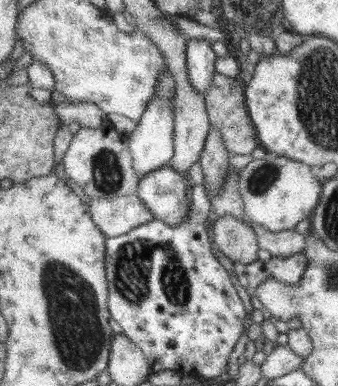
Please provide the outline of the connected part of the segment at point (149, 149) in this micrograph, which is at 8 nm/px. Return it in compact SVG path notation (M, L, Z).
M165 67L159 74L157 97L148 103L136 128L128 135L129 151L139 180L150 171L169 165L174 154L174 114L169 106L170 98L175 94L174 88L175 81L169 68Z

